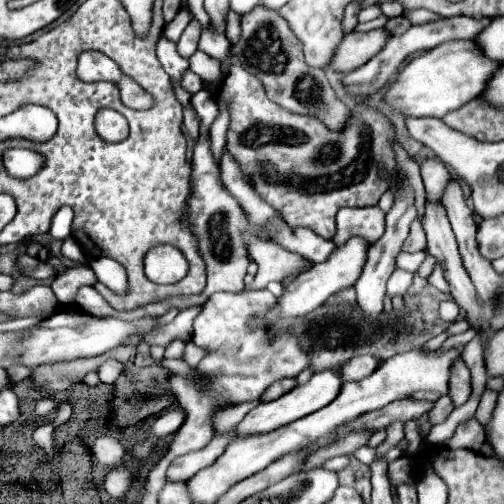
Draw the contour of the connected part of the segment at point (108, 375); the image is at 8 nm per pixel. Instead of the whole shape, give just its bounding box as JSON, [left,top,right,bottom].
[98,360,124,384]

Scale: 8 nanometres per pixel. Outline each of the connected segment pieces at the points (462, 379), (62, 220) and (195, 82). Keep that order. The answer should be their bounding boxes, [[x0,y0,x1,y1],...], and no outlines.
[[450,360,472,406],[50,206,74,240],[182,70,202,94]]

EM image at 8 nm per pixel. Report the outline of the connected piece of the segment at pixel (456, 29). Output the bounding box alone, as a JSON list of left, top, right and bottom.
[344,16,492,98]

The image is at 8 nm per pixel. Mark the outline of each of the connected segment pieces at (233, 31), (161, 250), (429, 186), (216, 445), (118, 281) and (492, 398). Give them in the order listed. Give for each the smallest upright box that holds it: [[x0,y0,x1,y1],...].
[[226,10,240,44],[144,246,188,284],[420,158,450,202],[168,436,230,480],[90,256,128,294],[476,388,498,428]]

